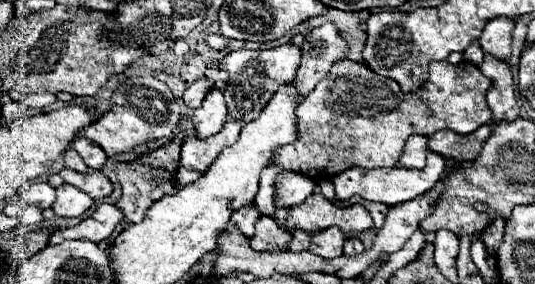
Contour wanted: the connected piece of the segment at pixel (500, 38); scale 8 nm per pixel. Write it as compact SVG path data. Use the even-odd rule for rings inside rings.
M492 18L490 22L486 22L480 36L482 50L488 54L496 54L496 58L508 60L512 52L514 26L516 26L514 18Z

